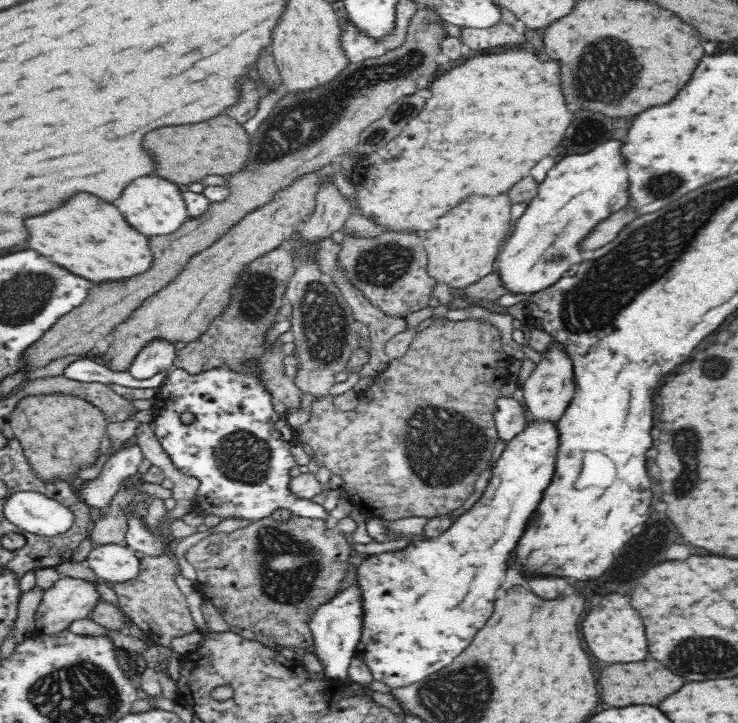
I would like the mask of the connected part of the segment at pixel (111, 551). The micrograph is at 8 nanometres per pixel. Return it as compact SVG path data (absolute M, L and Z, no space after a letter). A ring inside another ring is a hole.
M99 545L86 559L101 582L124 583L136 580L140 574L140 558L127 546Z

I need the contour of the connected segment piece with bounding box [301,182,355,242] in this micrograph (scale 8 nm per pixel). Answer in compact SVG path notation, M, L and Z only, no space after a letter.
M335 182L332 184L322 184L317 192L317 205L314 206L314 212L306 219L301 229L301 237L307 242L316 242L328 238L336 230L340 230L346 224L346 221L355 211L350 207L348 196L343 195Z

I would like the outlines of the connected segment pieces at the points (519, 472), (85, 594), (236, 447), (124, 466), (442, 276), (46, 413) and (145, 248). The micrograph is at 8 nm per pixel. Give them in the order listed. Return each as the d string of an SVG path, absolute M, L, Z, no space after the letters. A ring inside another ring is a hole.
M534 422L532 426L528 426L524 432L520 432L510 442L507 442L505 450L495 463L486 489L482 492L480 498L460 516L456 517L452 526L445 530L438 538L426 540L424 538L415 539L409 544L395 551L387 551L381 554L368 554L360 565L356 566L354 583L360 589L360 605L362 605L362 634L360 640L356 644L356 656L360 656L362 662L370 669L373 680L379 680L388 685L392 689L398 687L404 688L412 683L421 681L429 677L431 674L438 672L441 668L448 666L454 662L454 658L474 640L474 634L478 634L478 630L486 624L486 618L490 618L492 610L494 610L494 602L496 602L496 592L500 590L500 586L504 584L506 578L506 570L508 570L508 562L510 562L510 554L514 552L514 546L518 544L518 538L523 535L526 530L526 524L530 518L530 514L538 508L538 502L542 500L543 490L551 483L551 478L555 473L558 452L558 432L557 424L552 422Z
M62 576L50 588L44 589L34 614L36 633L59 635L75 620L88 618L99 600L100 594L92 582Z
M249 364L252 373L248 374L218 367L190 375L172 368L153 397L155 436L175 468L199 480L198 500L202 502L196 502L193 512L260 521L276 508L288 508L293 515L326 518L322 505L297 498L289 489L290 469L296 466L290 452L296 430L274 411L274 398L260 378L259 364ZM183 412L194 414L194 423L184 425L180 421Z
M139 445L124 448L108 458L99 475L94 480L84 481L75 490L76 494L89 507L106 510L122 484L138 473L143 458Z
M506 194L500 196L470 196L460 202L450 214L438 218L438 226L424 232L424 248L427 250L427 273L431 280L445 282L455 292L478 282L493 272L494 259L499 246L511 233L512 202Z
M63 392L54 394L28 394L22 396L16 402L16 408L7 415L7 420L12 426L12 431L22 446L27 460L31 463L31 468L42 478L43 481L66 481L76 480L76 472L80 468L86 468L99 457L100 444L104 438L104 430L107 430L107 418L105 414L91 402Z
M78 194L78 198L70 198L58 210L28 218L26 228L30 230L28 248L95 284L136 277L148 270L153 261L149 237L132 228L116 206L92 194Z

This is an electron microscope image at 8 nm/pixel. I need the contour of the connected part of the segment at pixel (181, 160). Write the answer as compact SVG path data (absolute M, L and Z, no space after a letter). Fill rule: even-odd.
M218 116L218 118L212 118L210 122L164 126L164 128L152 130L150 134L146 134L146 146L150 146L150 150L154 150L154 154L166 154L166 156L162 156L164 164L158 166L158 170L154 170L154 174L185 188L208 174L230 174L232 172L232 152L230 152L230 160L216 158L218 156L216 150L222 146L228 146L232 142L232 138L234 138L234 172L236 172L244 166L244 154L240 154L240 148L242 148L242 142L246 140L246 132L230 116ZM182 148L184 148L184 156L182 156Z

